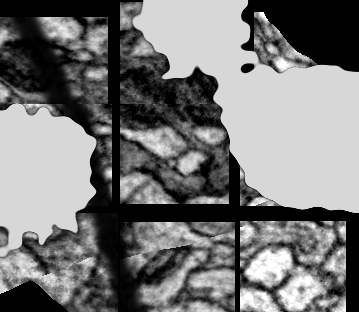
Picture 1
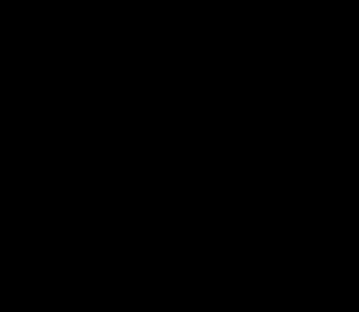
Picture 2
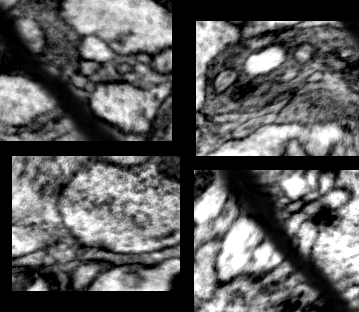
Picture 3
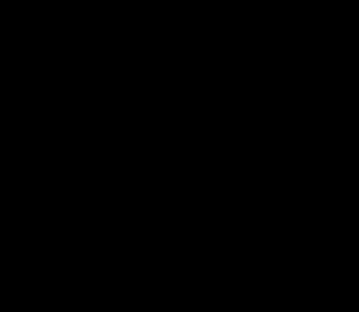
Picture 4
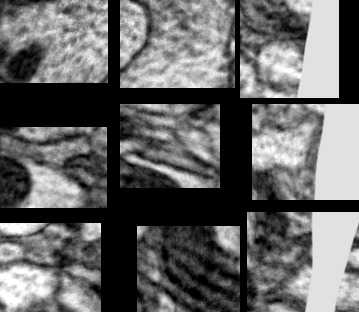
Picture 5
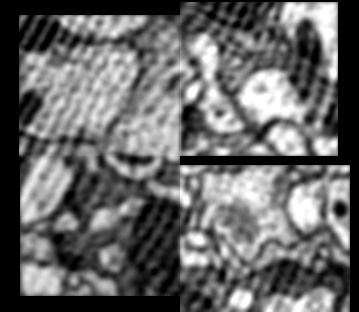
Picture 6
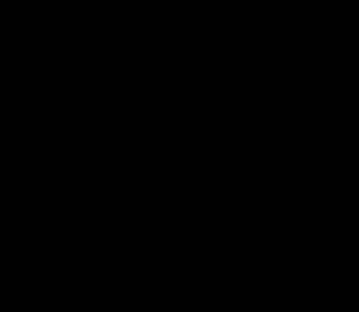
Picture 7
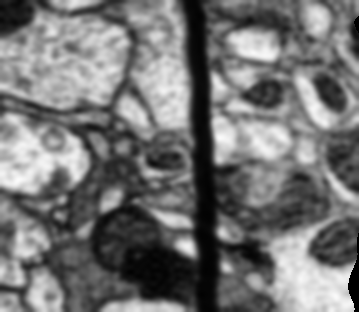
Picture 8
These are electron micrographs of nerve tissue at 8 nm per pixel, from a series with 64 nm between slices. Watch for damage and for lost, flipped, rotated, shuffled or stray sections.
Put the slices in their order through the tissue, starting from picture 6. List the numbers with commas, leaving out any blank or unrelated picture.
6, 5, 1, 3, 8

